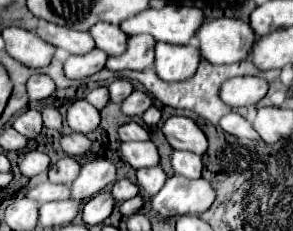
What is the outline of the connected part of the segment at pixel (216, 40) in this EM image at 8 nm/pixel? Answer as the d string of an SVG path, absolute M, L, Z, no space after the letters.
M212 19L198 27L196 39L200 55L206 61L214 65L226 65L246 59L256 37L250 25L244 21Z

